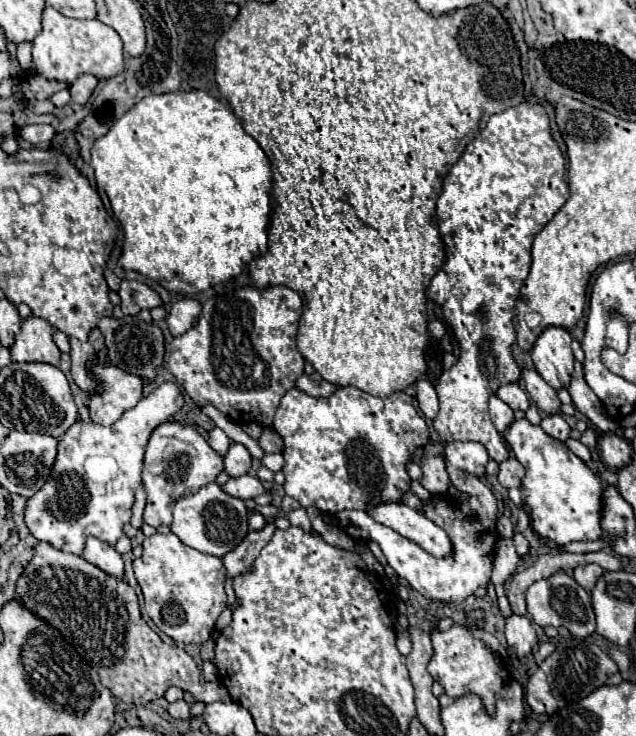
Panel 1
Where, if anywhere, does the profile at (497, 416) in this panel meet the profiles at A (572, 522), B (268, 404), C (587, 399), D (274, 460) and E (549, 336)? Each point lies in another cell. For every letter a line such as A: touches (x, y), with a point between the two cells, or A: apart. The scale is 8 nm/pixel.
A: touches (507, 427)
B: apart
C: apart
D: apart
E: apart

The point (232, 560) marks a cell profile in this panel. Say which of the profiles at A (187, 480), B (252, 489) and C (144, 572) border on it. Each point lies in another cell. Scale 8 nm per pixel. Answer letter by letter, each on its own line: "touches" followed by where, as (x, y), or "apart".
A: apart
B: apart
C: touches (224, 567)

